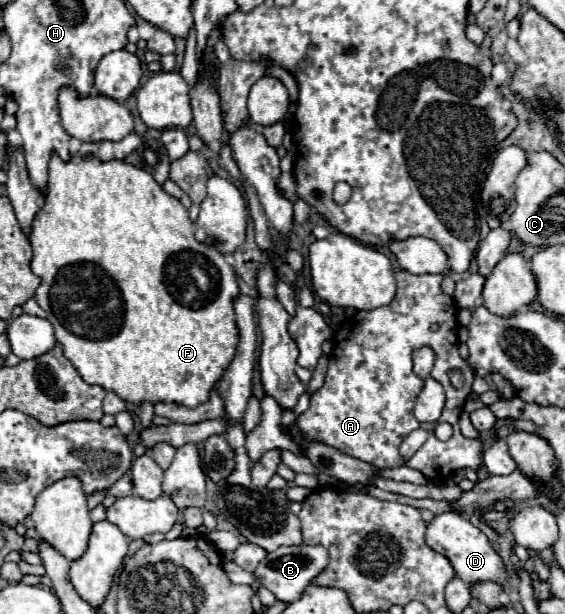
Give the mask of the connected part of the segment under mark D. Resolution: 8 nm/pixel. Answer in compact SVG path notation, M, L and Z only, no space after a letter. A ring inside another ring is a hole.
M446 512L446 514L438 514L426 530L426 544L440 552L442 556L446 556L456 572L456 576L460 576L464 582L468 584L478 584L478 582L496 582L504 588L508 588L508 570L506 564L502 562L500 554L494 550L494 546L490 544L488 536L476 528L472 522L468 522L466 518L462 518L456 512Z

